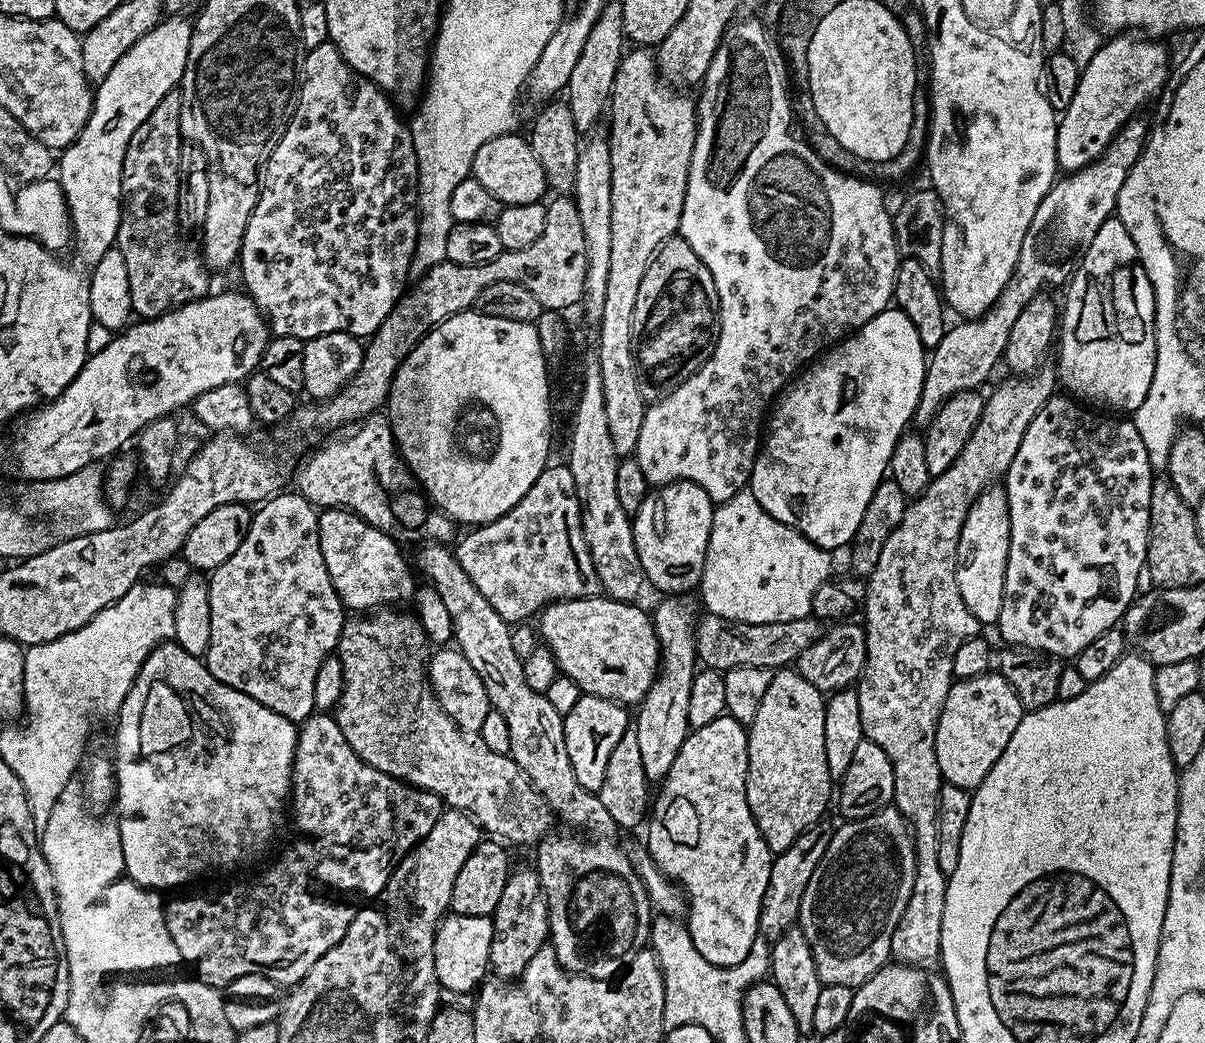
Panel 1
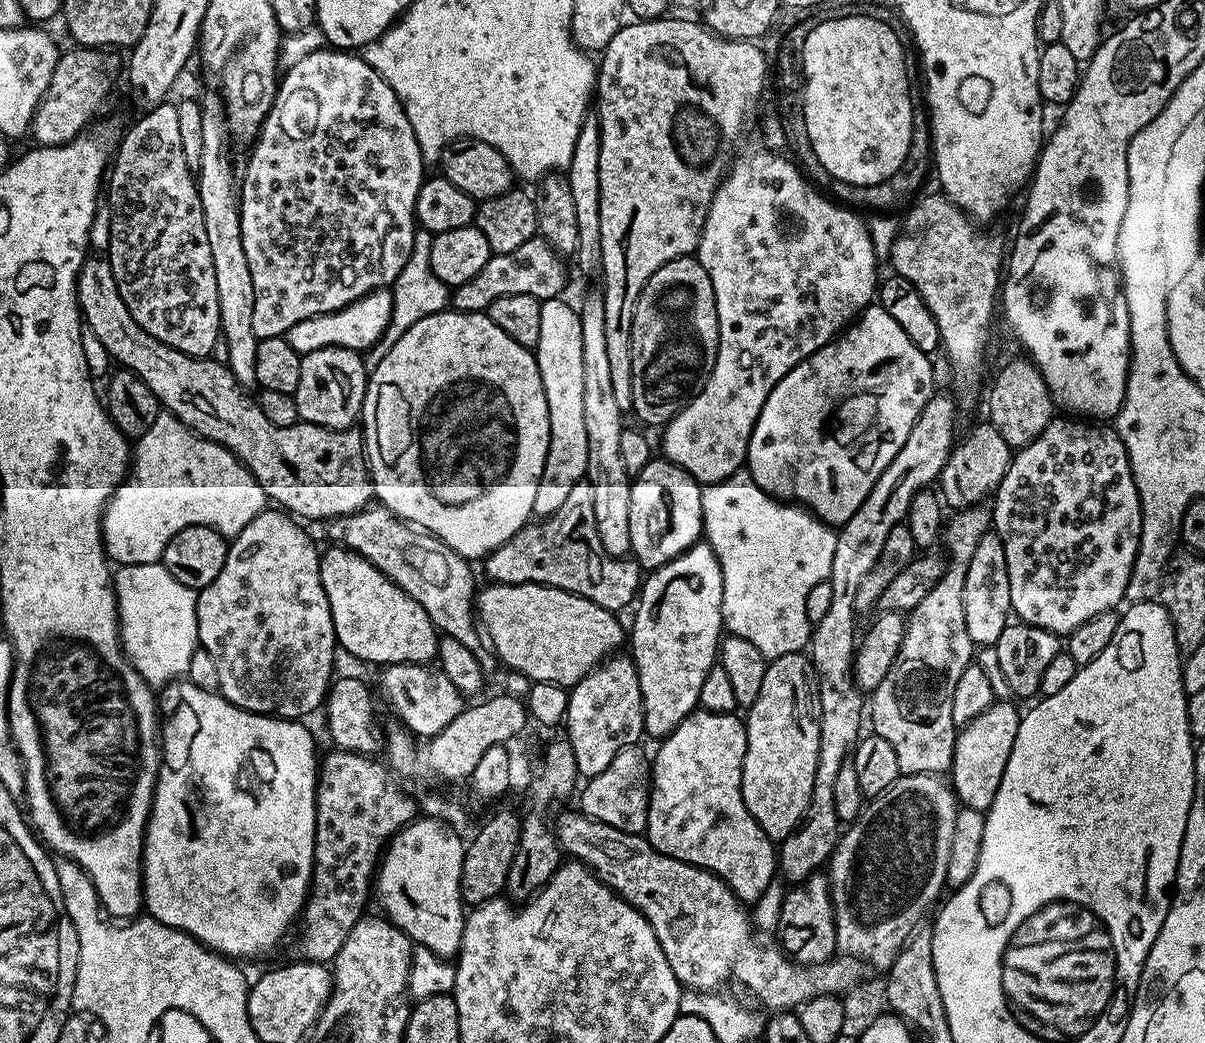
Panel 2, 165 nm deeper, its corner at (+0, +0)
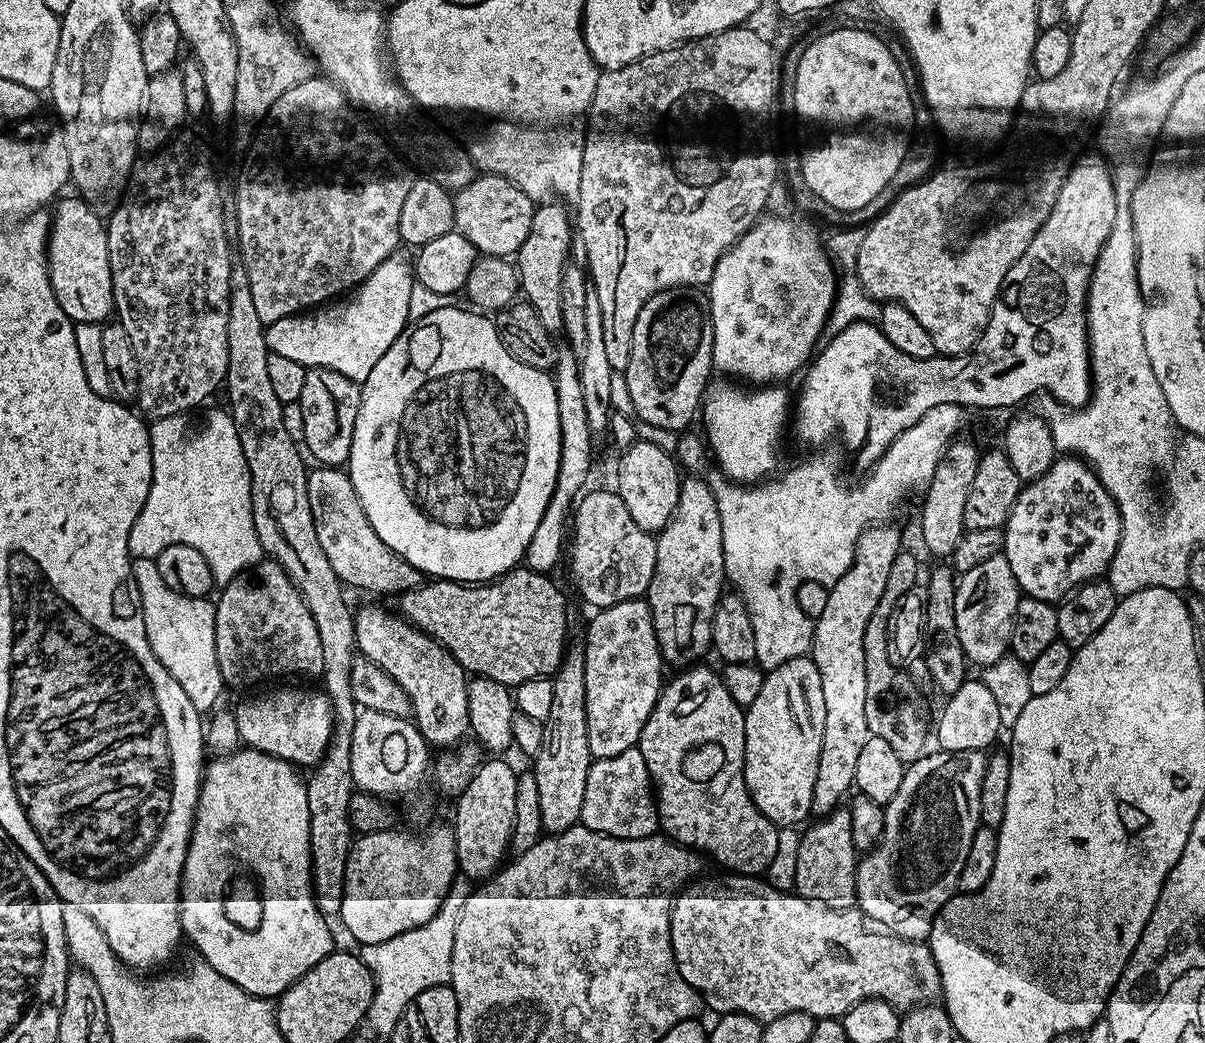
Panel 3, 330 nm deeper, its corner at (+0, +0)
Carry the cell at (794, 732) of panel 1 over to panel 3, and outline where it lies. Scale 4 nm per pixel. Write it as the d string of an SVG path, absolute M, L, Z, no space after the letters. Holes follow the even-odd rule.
M811 655L790 658L765 675L762 691L744 714L744 781L754 806L758 806L771 824L800 826L812 816L814 778L818 778L818 758L822 754L822 726L825 722L822 678Z

